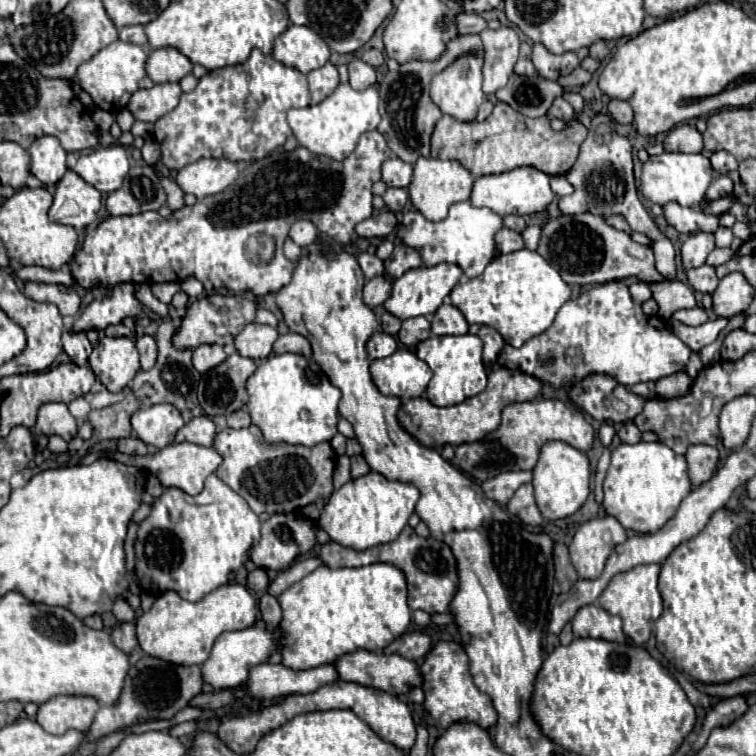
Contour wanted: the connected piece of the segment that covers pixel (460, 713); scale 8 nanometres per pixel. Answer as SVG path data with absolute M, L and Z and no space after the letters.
M440 641L432 651L426 655L424 663L420 665L422 675L422 689L424 689L424 709L428 715L424 717L428 725L438 729L446 729L458 721L470 721L480 725L482 729L490 729L496 725L496 711L492 699L482 693L468 671L468 655L460 643L446 643Z

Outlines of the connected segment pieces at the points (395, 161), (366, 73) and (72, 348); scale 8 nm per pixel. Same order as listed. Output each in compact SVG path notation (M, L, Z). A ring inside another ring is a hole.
M392 157L388 161L384 161L382 165L382 181L388 187L408 187L412 179L412 165L404 163L398 157Z
M358 57L348 63L348 71L350 71L350 87L352 89L362 91L376 83L376 71Z
M66 331L62 335L62 345L64 345L64 353L76 363L76 365L86 365L88 357L92 353L92 345L86 339L86 333L72 333Z

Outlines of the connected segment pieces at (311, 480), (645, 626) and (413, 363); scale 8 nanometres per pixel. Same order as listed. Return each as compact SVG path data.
M250 425L246 429L224 429L216 433L214 437L214 449L222 455L224 463L218 467L218 477L238 495L246 499L250 509L256 515L262 513L292 513L296 509L302 509L310 503L328 503L332 487L332 473L336 467L336 453L330 447L330 443L318 443L314 447L304 445L288 445L288 443L266 443L260 429L256 425Z
M650 563L650 565L638 565L626 573L618 573L612 577L608 587L600 595L600 607L606 609L610 615L618 615L624 623L624 633L636 643L644 645L650 635L656 619L662 615L662 597L658 591L658 573L660 565Z
M408 349L372 361L370 373L382 395L394 395L402 401L420 397L432 379L430 367Z

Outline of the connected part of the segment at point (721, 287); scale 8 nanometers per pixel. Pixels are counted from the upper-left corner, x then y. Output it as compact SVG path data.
M732 273L720 279L716 291L712 293L712 301L714 301L712 309L716 317L732 319L734 315L748 311L752 299L754 299L754 289L744 279L744 275Z

